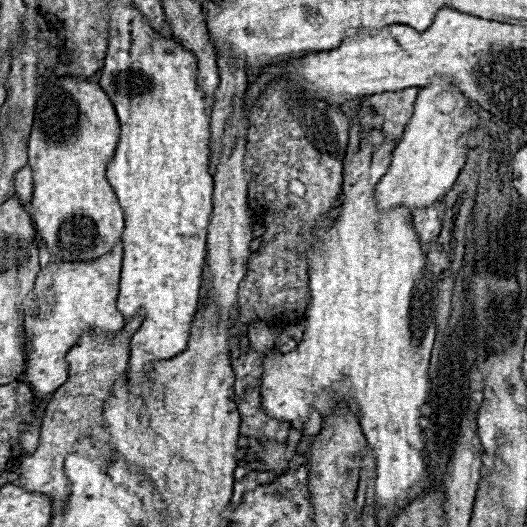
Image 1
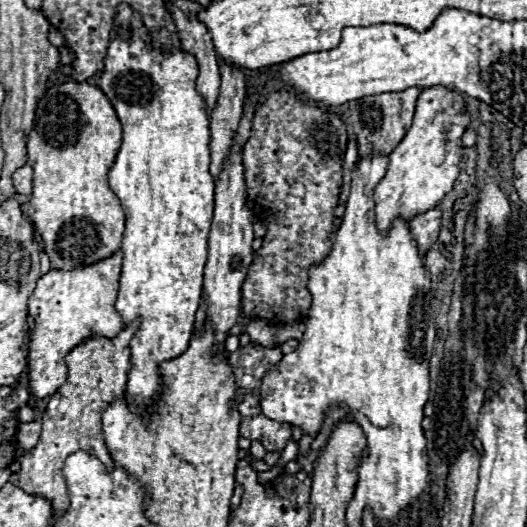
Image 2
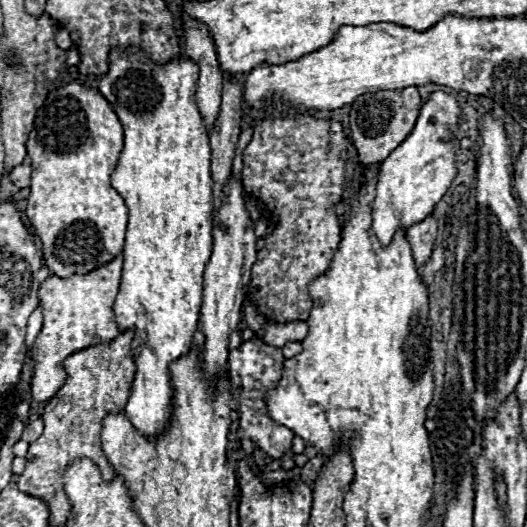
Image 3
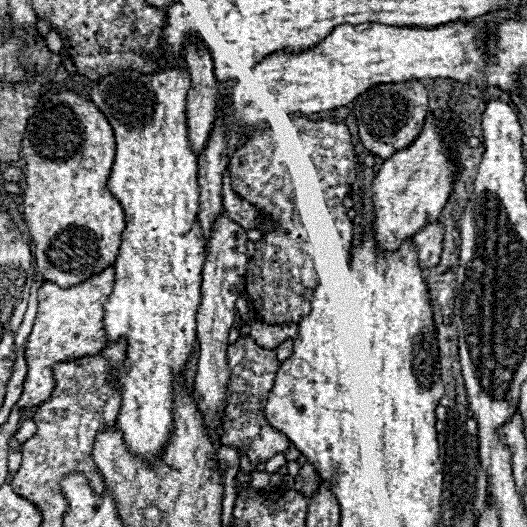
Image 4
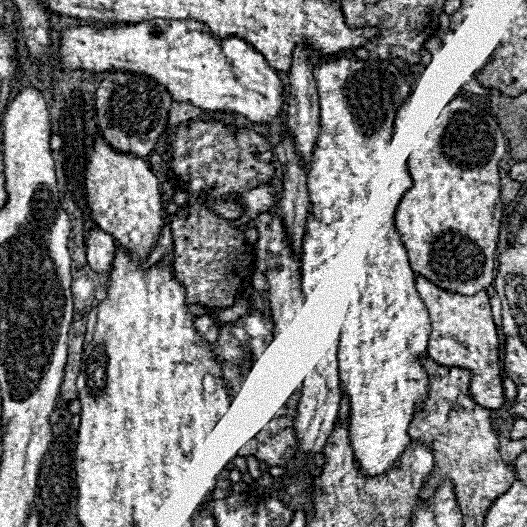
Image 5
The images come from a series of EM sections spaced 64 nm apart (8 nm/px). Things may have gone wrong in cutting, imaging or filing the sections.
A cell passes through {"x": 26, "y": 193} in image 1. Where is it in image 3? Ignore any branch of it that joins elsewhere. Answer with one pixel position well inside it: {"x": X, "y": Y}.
{"x": 21, "y": 176}

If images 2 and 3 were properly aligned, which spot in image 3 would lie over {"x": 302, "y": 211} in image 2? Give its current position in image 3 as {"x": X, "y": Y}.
{"x": 302, "y": 211}

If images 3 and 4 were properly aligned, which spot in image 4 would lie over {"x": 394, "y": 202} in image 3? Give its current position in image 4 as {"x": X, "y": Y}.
{"x": 403, "y": 199}

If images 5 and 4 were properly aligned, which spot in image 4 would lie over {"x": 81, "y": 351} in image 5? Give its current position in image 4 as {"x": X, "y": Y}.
{"x": 441, "y": 355}

